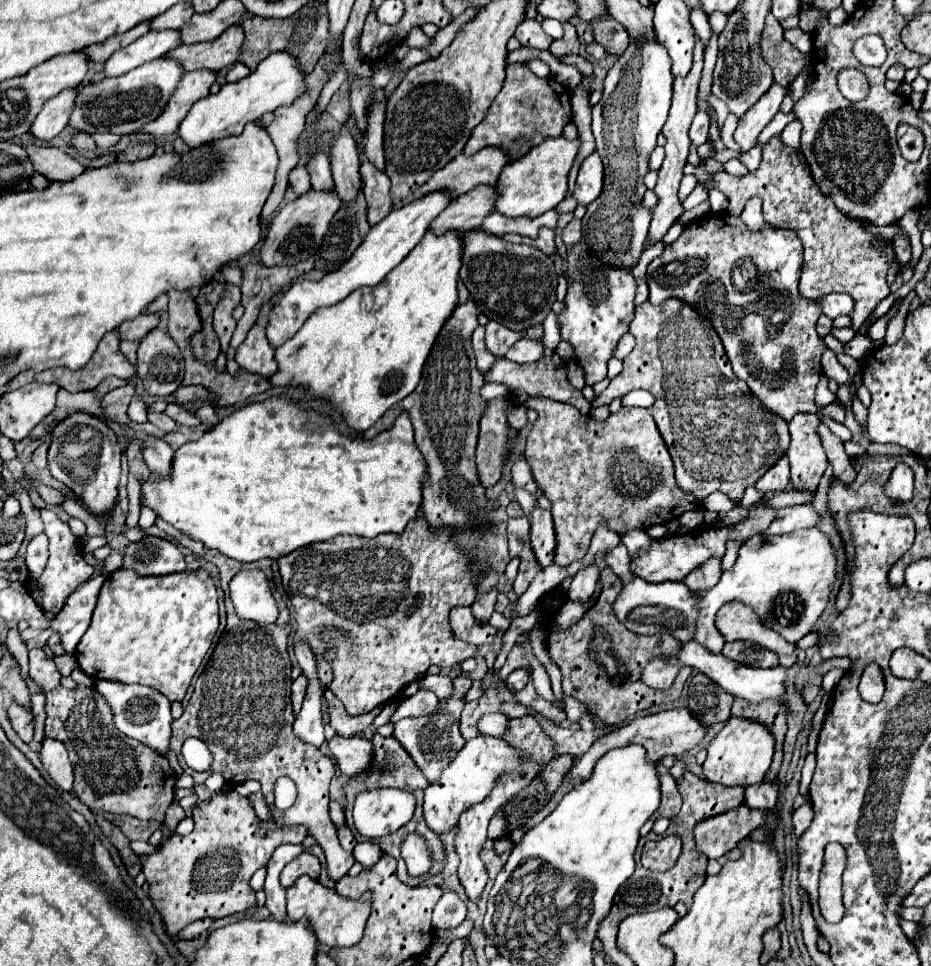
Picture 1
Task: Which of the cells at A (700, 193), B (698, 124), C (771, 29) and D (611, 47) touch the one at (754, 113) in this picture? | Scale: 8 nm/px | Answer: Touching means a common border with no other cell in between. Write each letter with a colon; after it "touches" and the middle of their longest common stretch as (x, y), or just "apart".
A: apart
B: apart
C: touches (780, 83)
D: apart

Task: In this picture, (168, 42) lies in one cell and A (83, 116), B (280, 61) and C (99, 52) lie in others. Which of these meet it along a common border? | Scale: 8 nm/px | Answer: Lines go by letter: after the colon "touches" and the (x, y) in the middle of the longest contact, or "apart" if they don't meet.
A: touches (134, 69)
B: apart
C: touches (126, 45)

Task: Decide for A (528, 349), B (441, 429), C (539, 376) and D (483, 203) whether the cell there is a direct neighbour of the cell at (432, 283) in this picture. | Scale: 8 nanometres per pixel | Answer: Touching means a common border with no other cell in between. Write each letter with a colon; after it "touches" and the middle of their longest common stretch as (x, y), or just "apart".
A: apart
B: touches (421, 371)
C: apart
D: touches (443, 232)

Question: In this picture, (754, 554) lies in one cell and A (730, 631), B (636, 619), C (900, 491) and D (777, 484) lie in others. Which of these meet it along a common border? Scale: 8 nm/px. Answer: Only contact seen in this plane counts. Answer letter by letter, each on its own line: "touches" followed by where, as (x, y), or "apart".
A: touches (756, 618)
B: touches (696, 613)
C: apart
D: apart

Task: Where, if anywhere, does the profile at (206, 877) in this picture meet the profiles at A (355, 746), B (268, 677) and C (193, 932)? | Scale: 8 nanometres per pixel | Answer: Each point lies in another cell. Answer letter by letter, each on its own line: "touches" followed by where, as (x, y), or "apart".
A: apart
B: touches (291, 825)
C: touches (195, 921)

